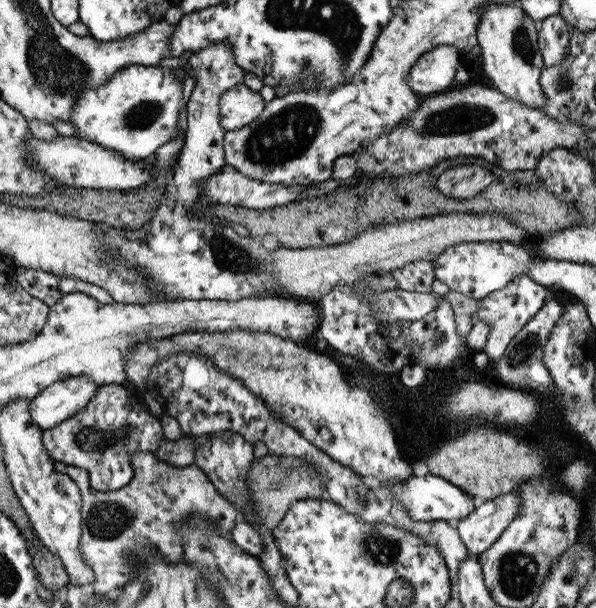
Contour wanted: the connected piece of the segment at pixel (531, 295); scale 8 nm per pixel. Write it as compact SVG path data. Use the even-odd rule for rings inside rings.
M521 274L511 279L511 282L507 283L505 288L497 290L480 300L476 318L487 322L491 326L489 337L482 352L487 353L491 361L498 361L499 358L503 358L507 346L519 334L518 332L545 306L547 303L547 289L534 282L529 276Z

